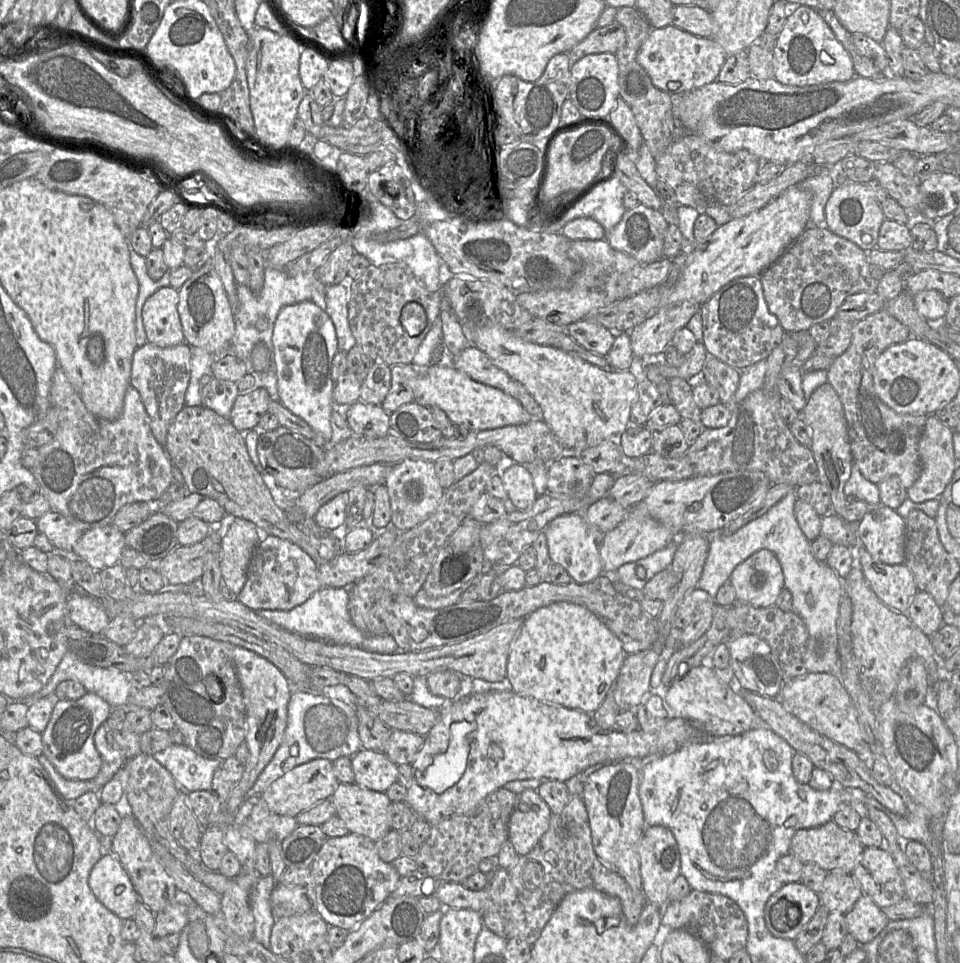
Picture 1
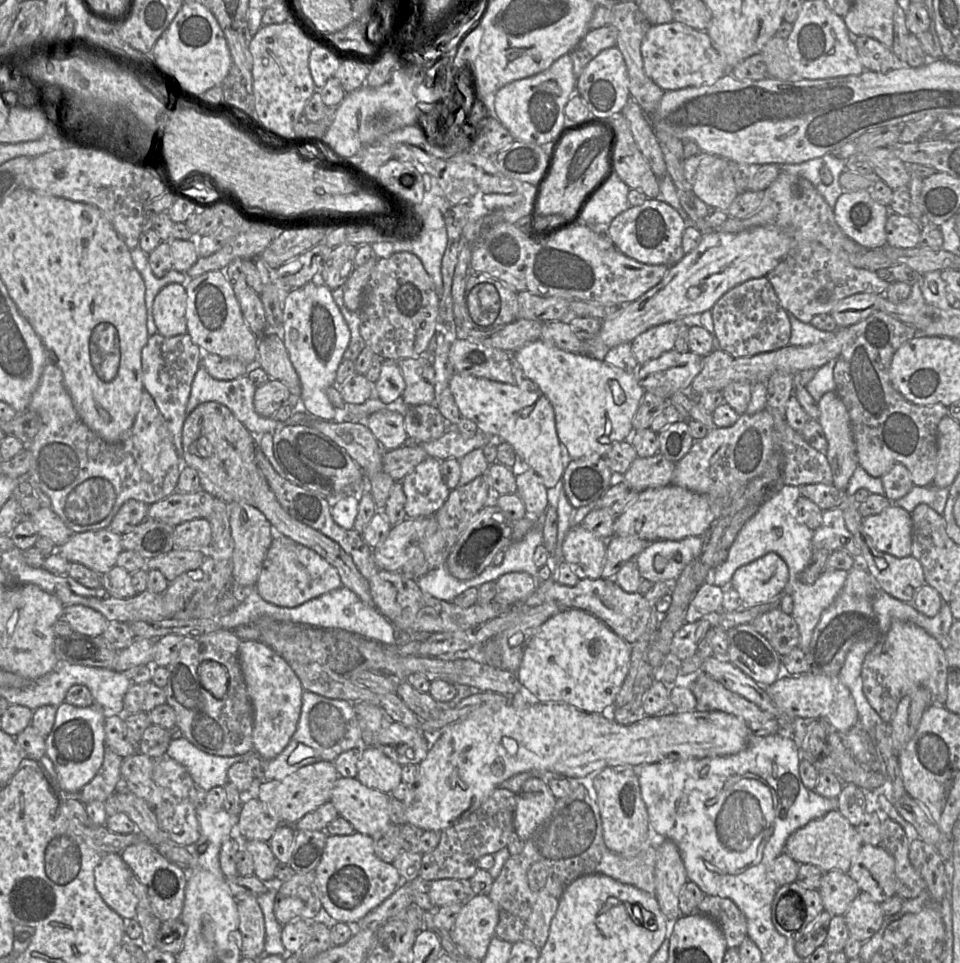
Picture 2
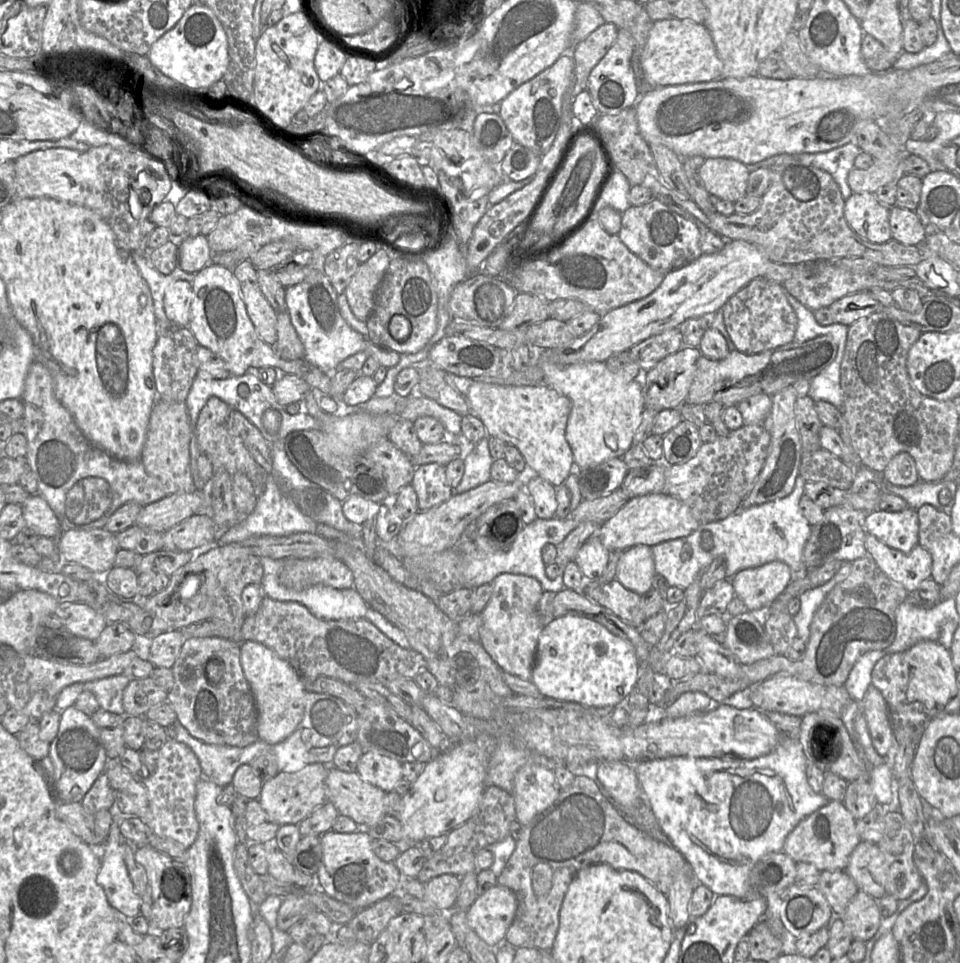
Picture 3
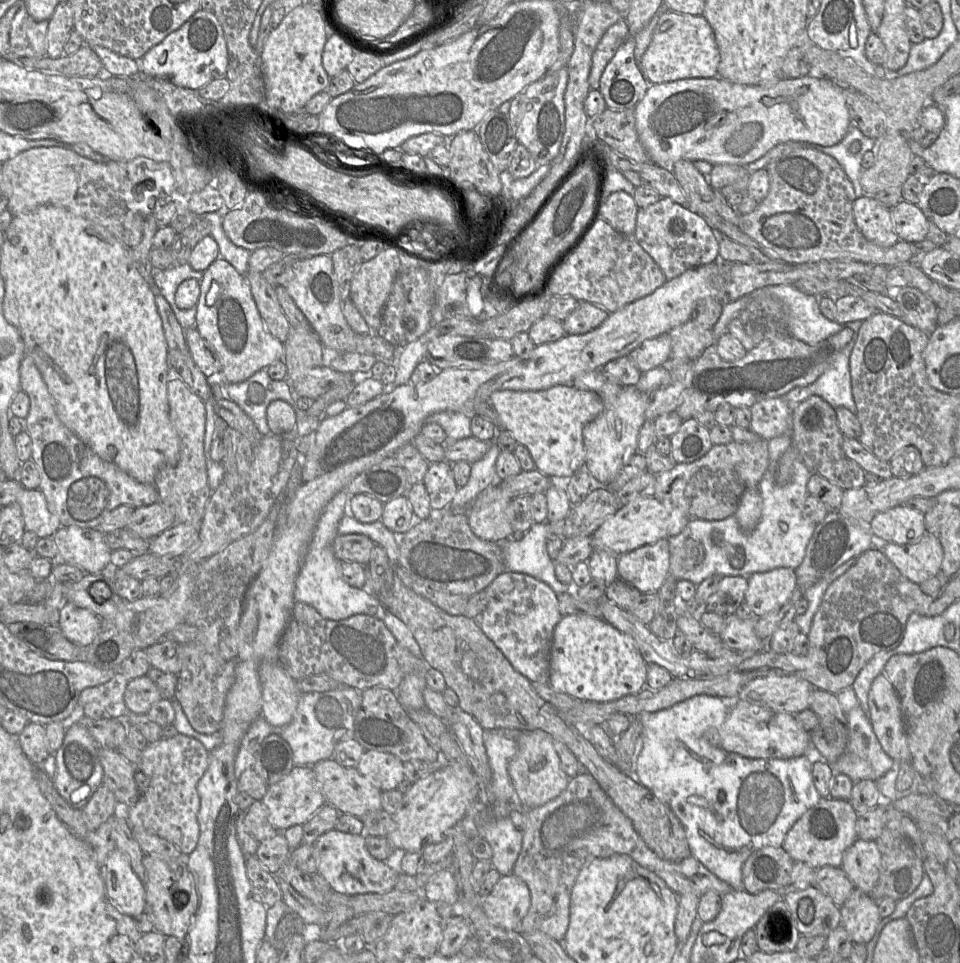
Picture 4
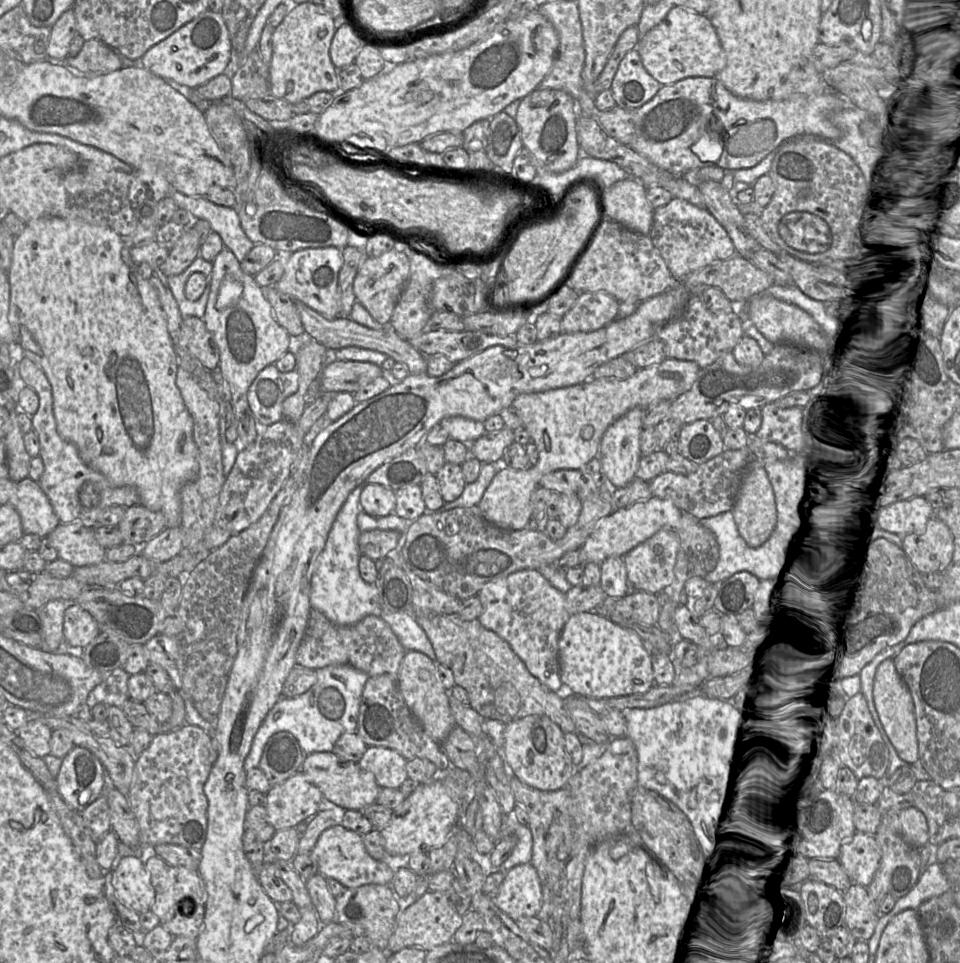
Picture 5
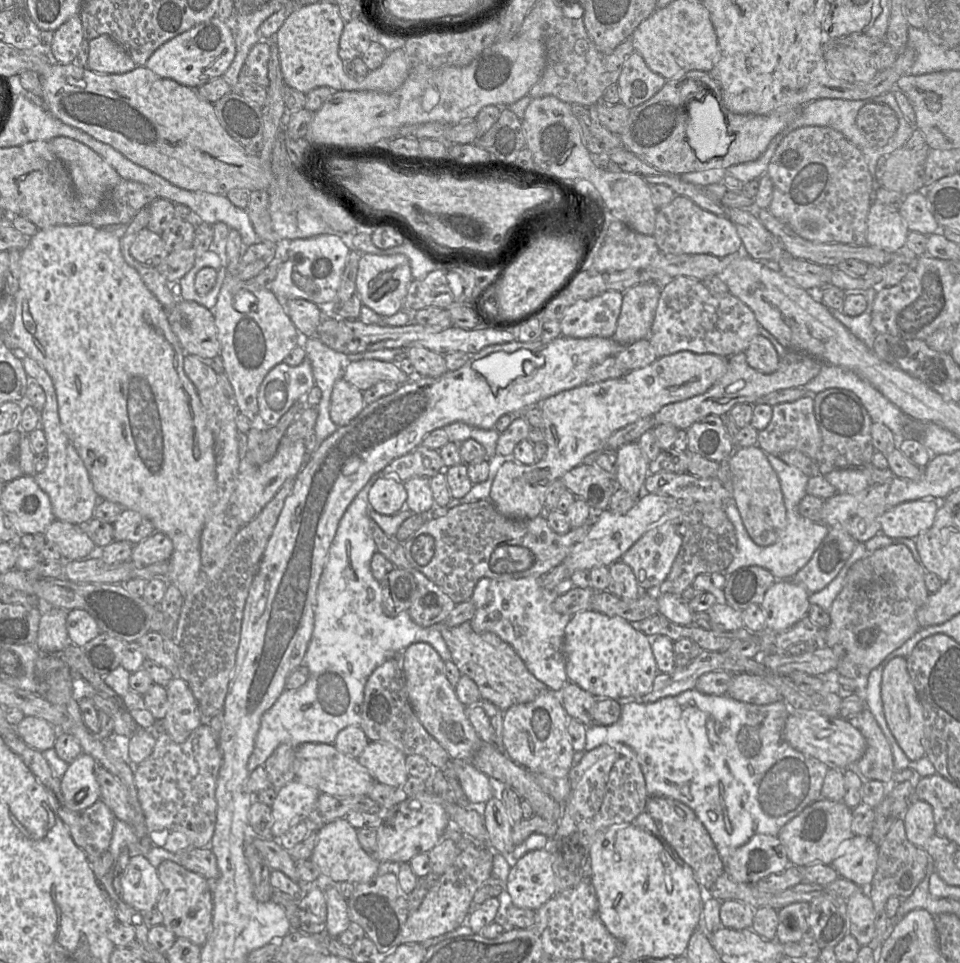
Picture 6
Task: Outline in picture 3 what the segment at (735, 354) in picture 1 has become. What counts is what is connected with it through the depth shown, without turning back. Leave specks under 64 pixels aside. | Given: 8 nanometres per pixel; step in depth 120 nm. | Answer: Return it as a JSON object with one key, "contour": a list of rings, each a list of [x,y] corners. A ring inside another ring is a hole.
{"contour":[[[764,277],[753,279],[730,297],[721,308],[726,330],[737,351],[758,354],[794,341],[797,316],[788,303],[785,289]]]}

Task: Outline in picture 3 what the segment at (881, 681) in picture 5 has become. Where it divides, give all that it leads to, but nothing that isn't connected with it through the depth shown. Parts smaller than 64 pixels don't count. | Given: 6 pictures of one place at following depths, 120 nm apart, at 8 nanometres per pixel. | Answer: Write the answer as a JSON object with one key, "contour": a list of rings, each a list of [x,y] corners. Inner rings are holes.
{"contour":[[[872,684],[867,689],[862,702],[862,712],[876,752],[886,757],[893,744],[893,731],[887,703],[881,692]]]}

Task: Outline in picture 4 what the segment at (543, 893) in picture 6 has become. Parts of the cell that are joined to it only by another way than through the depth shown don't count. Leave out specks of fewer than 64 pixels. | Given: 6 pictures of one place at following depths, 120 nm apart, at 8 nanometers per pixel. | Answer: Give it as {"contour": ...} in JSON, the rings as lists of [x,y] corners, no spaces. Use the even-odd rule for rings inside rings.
{"contour":[[[512,873],[501,876],[490,894],[481,899],[481,907],[489,921],[508,931],[518,931],[530,905],[529,887]]]}

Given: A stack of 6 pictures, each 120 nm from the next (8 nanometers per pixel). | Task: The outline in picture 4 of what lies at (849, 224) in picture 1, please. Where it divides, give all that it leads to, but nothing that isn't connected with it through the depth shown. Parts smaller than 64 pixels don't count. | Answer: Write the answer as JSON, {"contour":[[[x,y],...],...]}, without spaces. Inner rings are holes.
{"contour":[[[874,196],[857,198],[853,203],[853,213],[857,227],[868,241],[881,247],[891,247],[899,241],[892,209],[882,205]]]}

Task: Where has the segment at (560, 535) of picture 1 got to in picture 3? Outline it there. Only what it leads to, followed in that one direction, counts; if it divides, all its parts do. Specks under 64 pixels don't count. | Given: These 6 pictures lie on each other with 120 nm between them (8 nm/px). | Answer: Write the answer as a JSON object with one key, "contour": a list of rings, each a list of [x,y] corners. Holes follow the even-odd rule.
{"contour":[[[599,538],[592,539],[578,550],[574,562],[578,565],[586,581],[600,578],[610,559],[610,551]]]}

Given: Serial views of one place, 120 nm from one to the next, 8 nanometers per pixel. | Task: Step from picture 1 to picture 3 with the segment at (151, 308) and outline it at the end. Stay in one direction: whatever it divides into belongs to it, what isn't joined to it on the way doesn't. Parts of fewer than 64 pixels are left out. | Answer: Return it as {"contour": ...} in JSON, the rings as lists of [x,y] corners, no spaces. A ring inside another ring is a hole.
{"contour":[[[177,280],[167,287],[163,306],[166,316],[173,326],[188,326],[193,298],[192,283],[188,281]]]}

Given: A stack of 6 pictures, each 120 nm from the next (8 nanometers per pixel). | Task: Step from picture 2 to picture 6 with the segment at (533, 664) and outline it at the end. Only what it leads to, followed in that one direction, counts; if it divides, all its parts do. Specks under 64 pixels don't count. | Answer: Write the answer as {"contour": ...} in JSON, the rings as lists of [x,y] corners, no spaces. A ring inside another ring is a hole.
{"contour":[[[592,609],[572,616],[565,628],[564,654],[568,680],[593,695],[596,700],[642,697],[651,691],[659,674],[649,637],[621,617],[610,617]]]}

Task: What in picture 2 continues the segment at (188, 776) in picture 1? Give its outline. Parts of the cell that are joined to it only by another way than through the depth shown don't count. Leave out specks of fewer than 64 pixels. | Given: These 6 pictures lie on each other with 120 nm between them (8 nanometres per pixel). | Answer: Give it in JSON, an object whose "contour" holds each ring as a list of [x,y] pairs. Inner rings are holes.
{"contour":[[[184,736],[171,740],[166,755],[186,767],[192,779],[203,792],[224,786],[228,780],[228,770],[236,762],[244,761],[246,755],[223,757],[208,754]]]}

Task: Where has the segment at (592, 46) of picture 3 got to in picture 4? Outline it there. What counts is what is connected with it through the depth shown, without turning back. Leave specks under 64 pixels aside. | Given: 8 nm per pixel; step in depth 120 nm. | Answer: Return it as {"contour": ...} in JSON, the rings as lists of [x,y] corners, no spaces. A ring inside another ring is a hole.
{"contour":[[[623,18],[605,32],[592,56],[589,74],[589,85],[592,90],[599,89],[600,79],[606,66],[629,35],[628,24]]]}

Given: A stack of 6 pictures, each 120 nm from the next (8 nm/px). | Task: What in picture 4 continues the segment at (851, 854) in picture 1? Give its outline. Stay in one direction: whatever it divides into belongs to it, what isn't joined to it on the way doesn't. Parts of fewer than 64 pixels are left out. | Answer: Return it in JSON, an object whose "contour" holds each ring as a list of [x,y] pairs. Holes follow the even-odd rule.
{"contour":[[[822,798],[796,821],[788,831],[782,848],[793,861],[803,862],[815,870],[822,867],[841,867],[844,853],[858,838],[858,816],[849,801]]]}

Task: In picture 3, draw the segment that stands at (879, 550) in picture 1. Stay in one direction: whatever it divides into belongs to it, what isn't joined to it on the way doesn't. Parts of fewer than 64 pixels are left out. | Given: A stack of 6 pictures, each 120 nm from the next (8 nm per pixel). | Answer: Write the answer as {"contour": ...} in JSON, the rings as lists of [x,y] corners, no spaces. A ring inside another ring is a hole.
{"contour":[[[907,508],[898,512],[876,510],[862,516],[865,530],[890,548],[909,553],[918,545],[919,519],[915,509]]]}

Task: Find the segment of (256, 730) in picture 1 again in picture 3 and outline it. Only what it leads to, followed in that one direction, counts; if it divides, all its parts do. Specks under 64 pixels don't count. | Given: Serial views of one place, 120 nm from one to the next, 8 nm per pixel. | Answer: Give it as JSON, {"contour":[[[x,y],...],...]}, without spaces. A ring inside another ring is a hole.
{"contour":[[[246,641],[240,644],[240,660],[256,702],[259,740],[269,745],[286,740],[297,729],[304,716],[304,680],[287,661],[257,642]]]}

